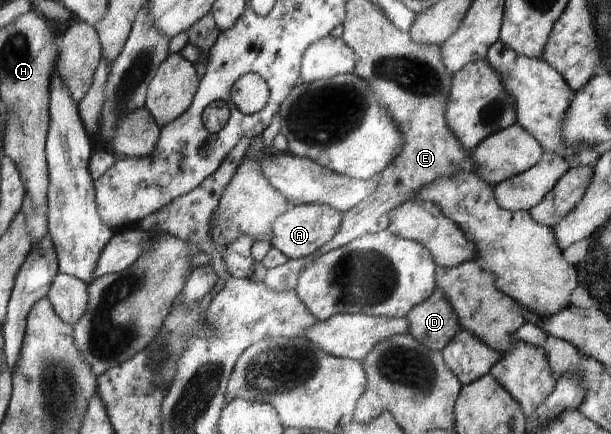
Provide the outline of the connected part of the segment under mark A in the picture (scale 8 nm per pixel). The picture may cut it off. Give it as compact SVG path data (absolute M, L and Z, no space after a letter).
M291 205L274 221L271 245L289 258L302 259L310 257L338 233L341 222L342 213L334 207L330 207L330 205Z

